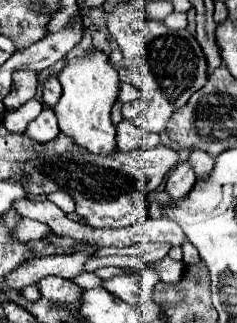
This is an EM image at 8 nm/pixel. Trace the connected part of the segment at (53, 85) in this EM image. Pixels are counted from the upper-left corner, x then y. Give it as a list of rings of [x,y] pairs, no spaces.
[[[50,74],[48,76],[48,80],[44,82],[44,88],[42,88],[42,92],[44,92],[44,102],[50,106],[50,108],[54,108],[54,104],[58,102],[58,98],[60,98],[60,82],[58,82],[58,76],[56,74]]]

